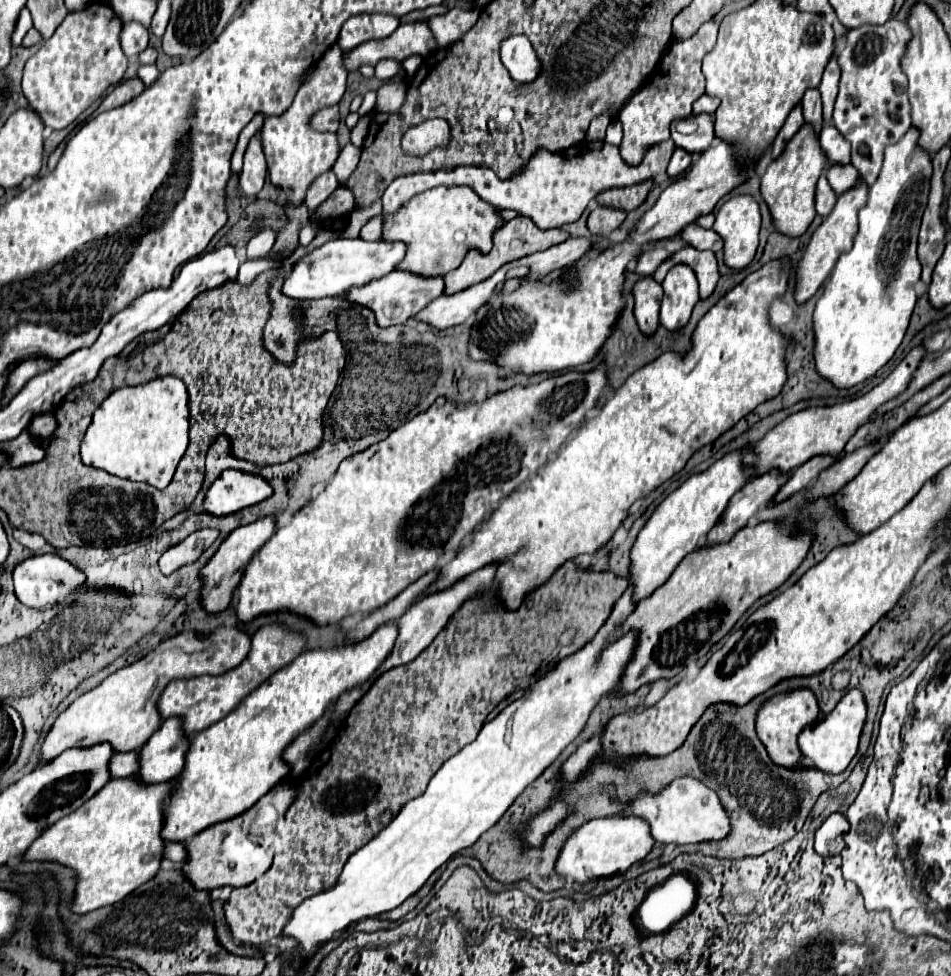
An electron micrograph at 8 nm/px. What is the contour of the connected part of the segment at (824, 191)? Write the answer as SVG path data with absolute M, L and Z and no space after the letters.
M822 174L822 178L818 180L818 186L816 186L816 212L820 216L828 216L830 210L836 206L836 200L838 200L838 196L834 196L834 190L830 190L826 174Z

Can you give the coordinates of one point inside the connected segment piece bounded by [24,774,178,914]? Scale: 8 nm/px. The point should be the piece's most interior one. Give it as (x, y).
(113, 841)

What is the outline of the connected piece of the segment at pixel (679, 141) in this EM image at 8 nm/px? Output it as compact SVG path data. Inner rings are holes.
M710 114L691 115L695 117L695 121L698 122L698 130L694 134L680 134L676 130L676 122L672 124L672 140L676 142L676 146L688 150L690 154L694 152L704 152L712 140L716 138L714 134L714 118Z

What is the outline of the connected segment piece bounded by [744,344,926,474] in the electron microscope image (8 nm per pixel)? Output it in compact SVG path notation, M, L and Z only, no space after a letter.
M918 344L916 348L912 348L908 352L908 356L898 364L898 368L894 368L890 372L890 376L882 384L874 386L870 392L866 392L854 400L846 400L846 402L834 404L834 406L812 406L812 408L804 408L804 410L788 416L784 422L774 426L754 446L754 452L750 452L744 458L744 462L754 464L754 474L764 474L772 468L780 468L782 472L786 472L786 470L794 470L794 468L802 466L812 456L842 452L844 444L852 438L856 428L866 424L870 420L870 416L882 404L886 404L890 398L896 398L898 394L902 394L902 390L906 390L906 386L910 384L910 378L914 376L914 370L918 368L918 362L922 362L924 354L926 354L926 346Z

